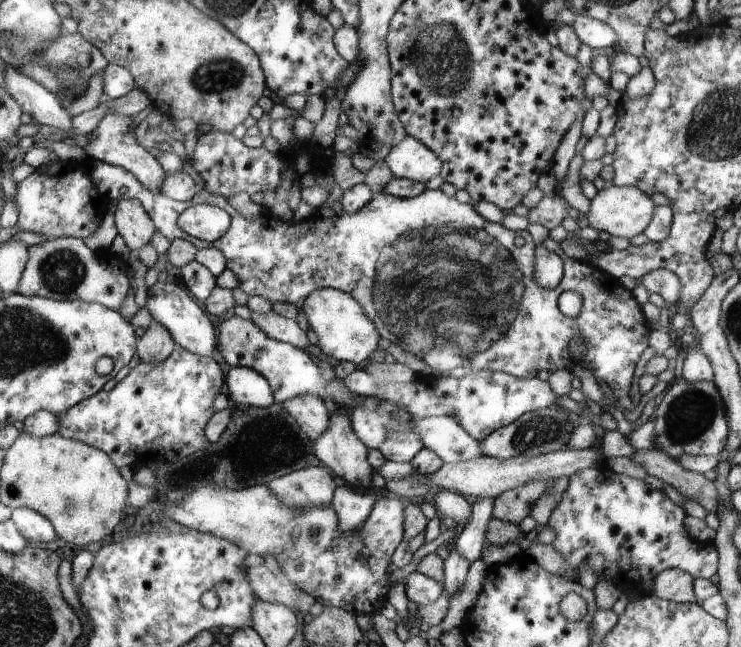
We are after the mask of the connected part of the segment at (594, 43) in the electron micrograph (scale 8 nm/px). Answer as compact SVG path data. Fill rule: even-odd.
M574 13L574 22L570 25L579 40L590 48L606 49L617 42L617 32L607 22Z

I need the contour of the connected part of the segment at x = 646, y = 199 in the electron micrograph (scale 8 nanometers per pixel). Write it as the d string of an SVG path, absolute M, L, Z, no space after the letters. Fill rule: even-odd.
M610 184L591 200L590 209L585 214L590 225L600 232L608 232L610 236L622 236L631 239L636 234L643 233L653 220L657 205L652 195L640 190L637 186L618 186Z

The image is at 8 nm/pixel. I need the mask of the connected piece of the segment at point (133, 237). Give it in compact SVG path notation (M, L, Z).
M120 199L117 202L114 222L118 234L131 250L139 250L142 246L151 243L151 238L157 230L138 199Z

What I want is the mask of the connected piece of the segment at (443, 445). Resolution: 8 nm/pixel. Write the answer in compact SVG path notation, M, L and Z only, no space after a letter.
M415 416L411 421L415 433L424 443L424 448L436 452L446 463L469 461L484 455L481 444L472 435L468 434L454 417L424 417L420 419Z

